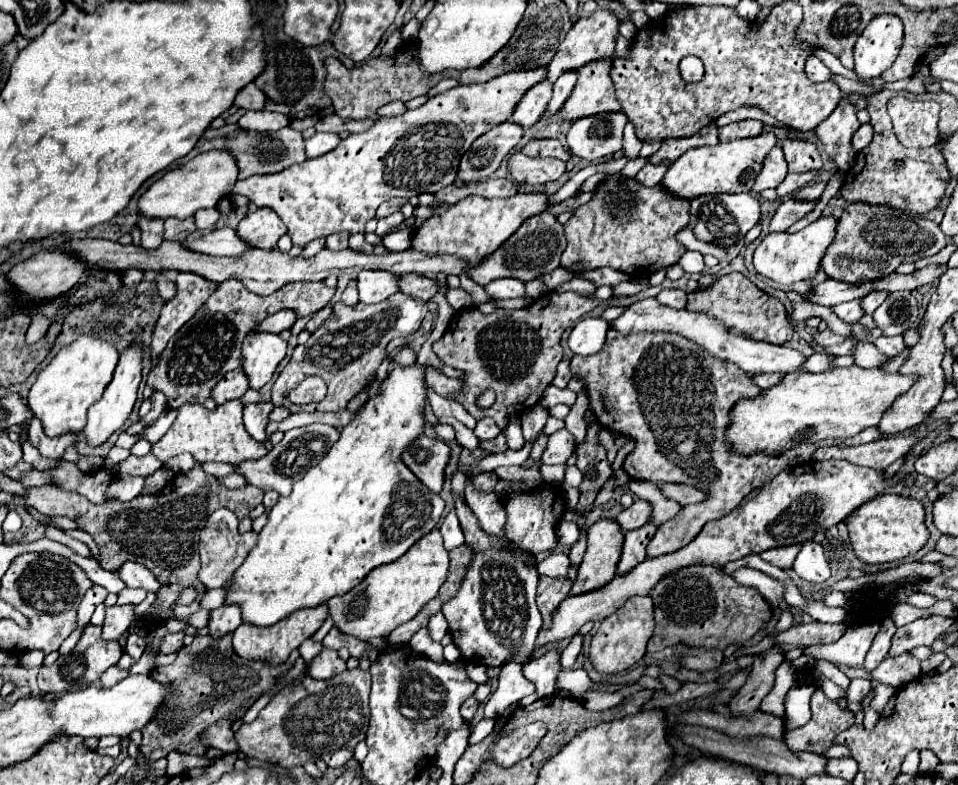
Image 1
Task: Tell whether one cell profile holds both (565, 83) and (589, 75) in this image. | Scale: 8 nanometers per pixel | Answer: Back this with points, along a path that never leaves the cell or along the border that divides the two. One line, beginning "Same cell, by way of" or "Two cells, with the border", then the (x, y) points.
Two cells, with the border (561, 111), (563, 105), (566, 103), (566, 100), (572, 95), (572, 92), (574, 91), (574, 86), (576, 85), (579, 76), (579, 70)

